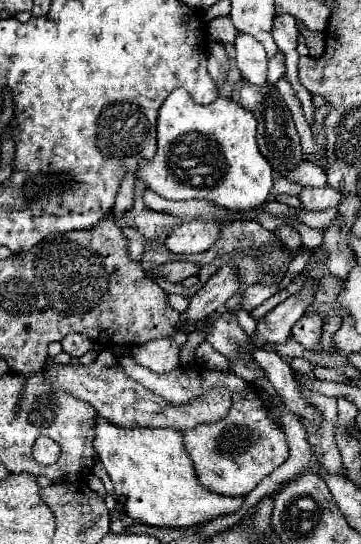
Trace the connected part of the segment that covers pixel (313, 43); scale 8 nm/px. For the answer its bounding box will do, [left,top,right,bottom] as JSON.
[303,30,325,58]

